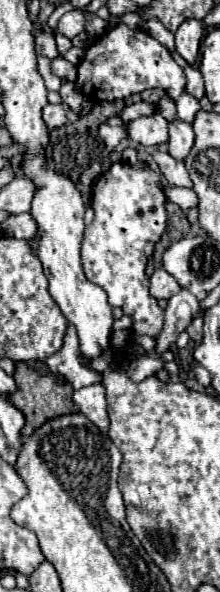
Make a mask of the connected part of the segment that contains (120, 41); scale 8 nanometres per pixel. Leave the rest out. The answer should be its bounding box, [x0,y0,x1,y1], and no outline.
[76,23,186,101]

